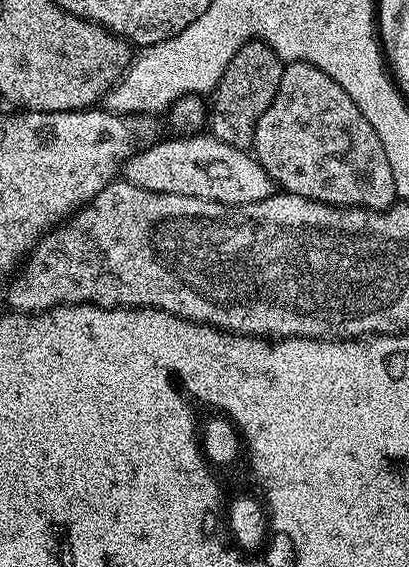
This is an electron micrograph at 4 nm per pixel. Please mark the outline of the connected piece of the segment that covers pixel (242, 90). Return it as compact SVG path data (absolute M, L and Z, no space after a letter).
M255 40L243 44L236 52L236 56L232 56L232 60L228 60L228 68L224 68L224 76L218 82L218 87L212 91L214 106L212 102L208 110L209 133L219 138L224 144L249 147L253 143L254 129L260 116L264 116L264 112L268 112L268 104L272 104L272 100L276 100L276 88L280 88L280 76L283 69L282 59L276 56L276 52L268 43Z

